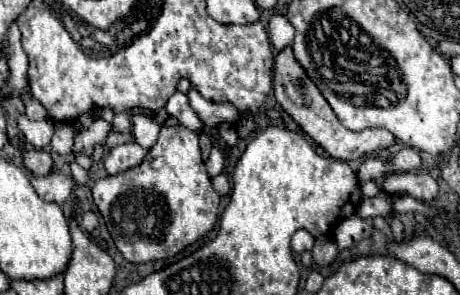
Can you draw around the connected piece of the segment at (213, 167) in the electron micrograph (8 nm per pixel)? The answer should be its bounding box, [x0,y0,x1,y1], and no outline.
[206,153,222,177]

